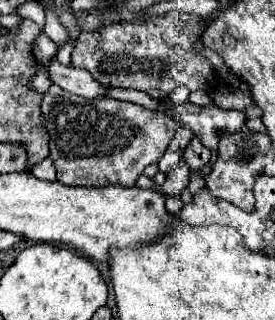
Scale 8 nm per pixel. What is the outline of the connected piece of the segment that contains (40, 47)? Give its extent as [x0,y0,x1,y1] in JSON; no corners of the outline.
[33,32,57,62]

